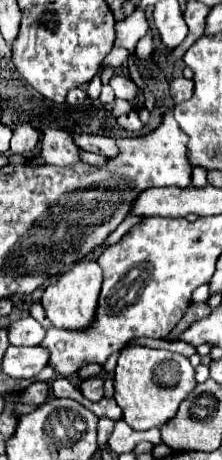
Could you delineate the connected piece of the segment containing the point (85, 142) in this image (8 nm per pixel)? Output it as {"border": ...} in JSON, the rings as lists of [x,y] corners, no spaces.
{"border":[[[72,133],[74,143],[82,149],[82,151],[92,151],[104,157],[116,157],[116,141],[112,137],[104,137],[104,135],[84,135],[84,133]]]}

